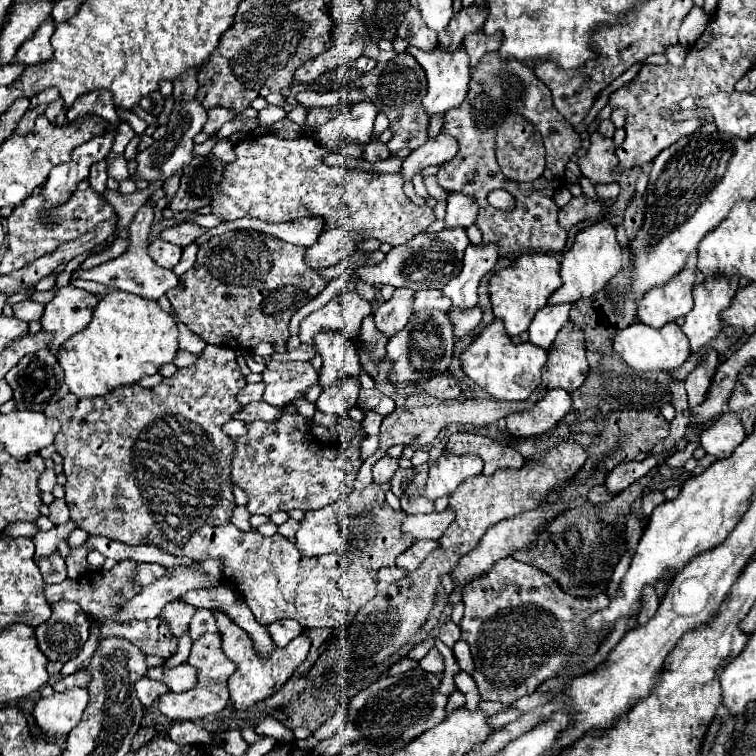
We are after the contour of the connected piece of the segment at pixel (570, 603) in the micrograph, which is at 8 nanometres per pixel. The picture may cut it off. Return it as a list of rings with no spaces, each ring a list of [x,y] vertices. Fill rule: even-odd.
[[[513,557],[501,559],[487,575],[465,585],[461,593],[465,613],[459,629],[475,661],[473,679],[481,699],[511,705],[535,693],[543,681],[557,677],[557,671],[569,659],[569,651],[575,651],[577,645],[589,653],[595,653],[601,645],[585,635],[583,621],[595,611],[605,609],[609,597],[595,595],[593,599],[585,599],[567,595],[547,573]]]

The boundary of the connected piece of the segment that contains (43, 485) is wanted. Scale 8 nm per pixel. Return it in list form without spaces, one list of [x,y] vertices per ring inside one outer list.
[[[45,469],[45,471],[41,473],[41,479],[37,481],[37,487],[39,487],[41,491],[53,491],[55,485],[57,485],[57,481],[55,481],[55,471],[53,471],[53,469]]]

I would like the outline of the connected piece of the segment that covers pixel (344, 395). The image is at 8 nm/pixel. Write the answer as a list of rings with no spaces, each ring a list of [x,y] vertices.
[[[341,379],[341,383],[333,383],[333,387],[327,387],[323,391],[315,405],[323,413],[343,415],[357,403],[359,389],[361,389],[359,379]]]

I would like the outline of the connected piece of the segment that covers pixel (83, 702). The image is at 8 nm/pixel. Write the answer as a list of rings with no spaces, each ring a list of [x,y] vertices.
[[[75,687],[63,693],[55,693],[47,699],[39,699],[35,705],[35,721],[49,735],[67,735],[81,719],[89,703],[89,689]]]

